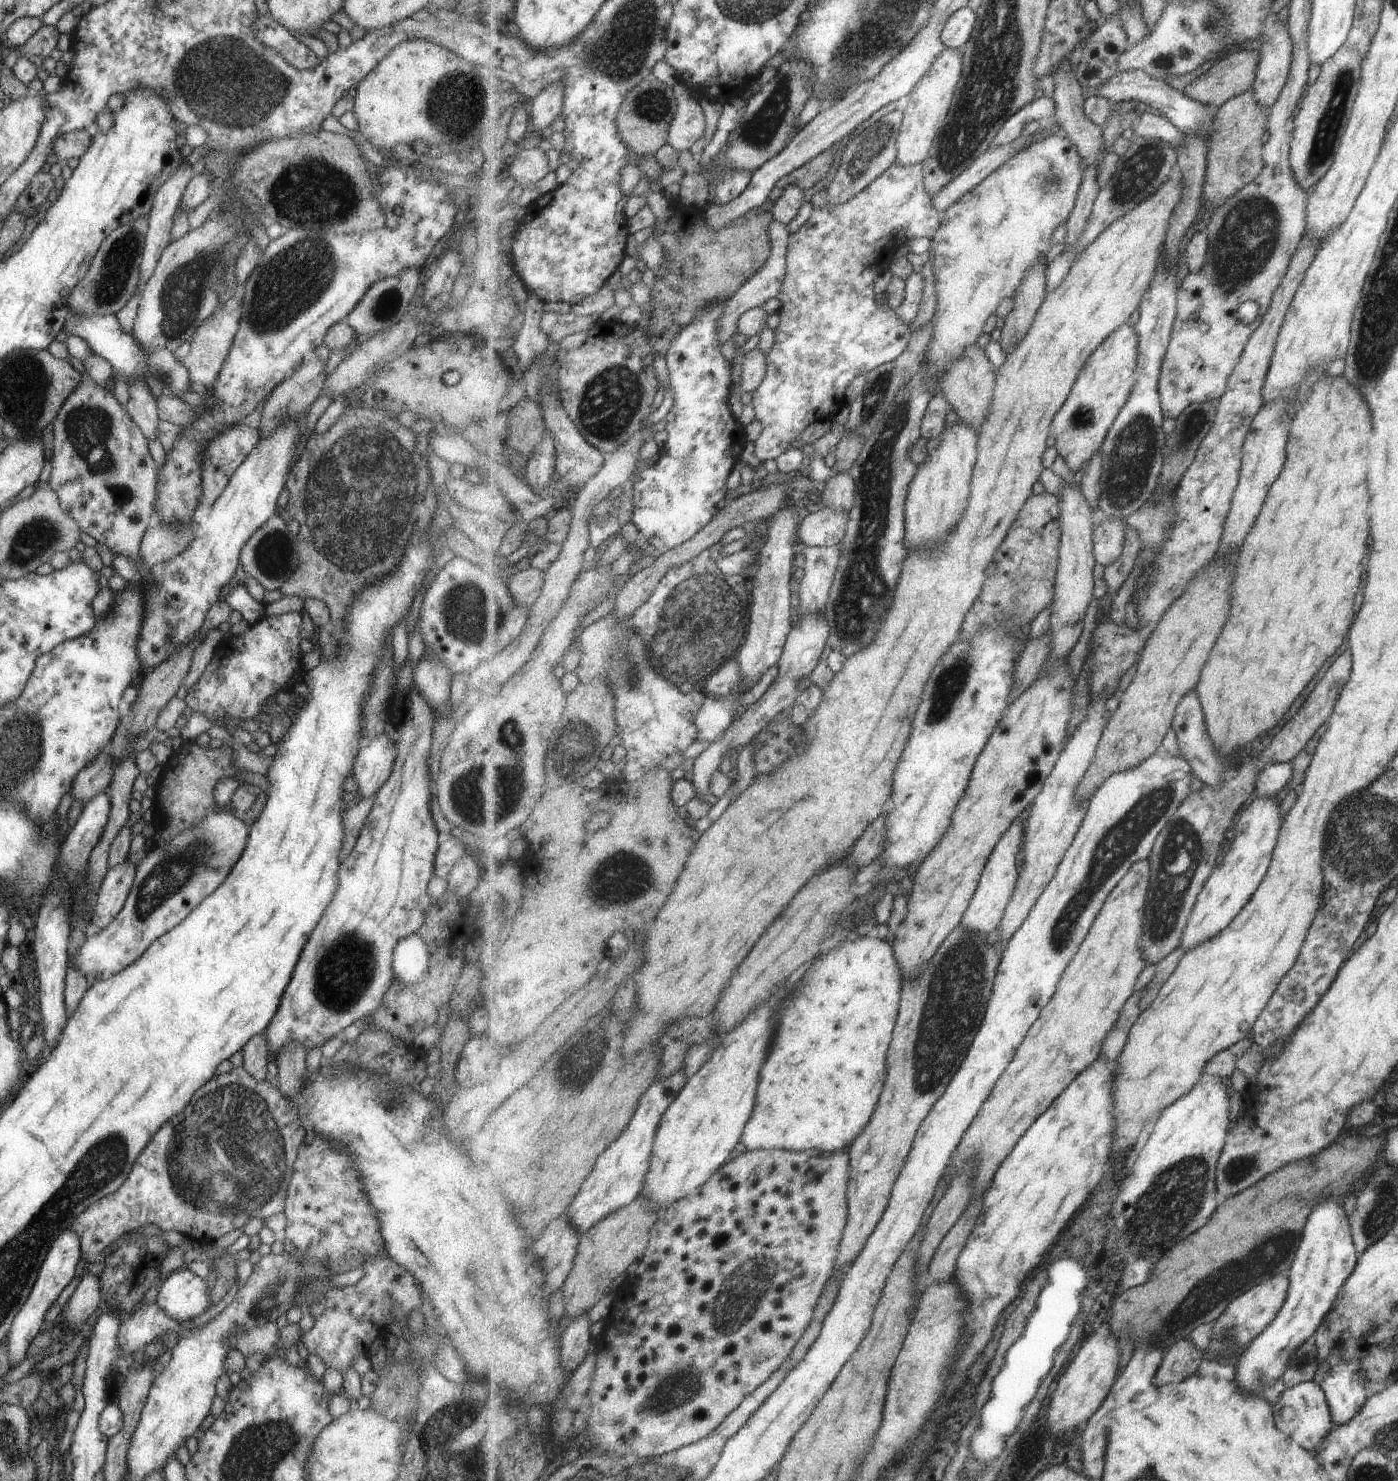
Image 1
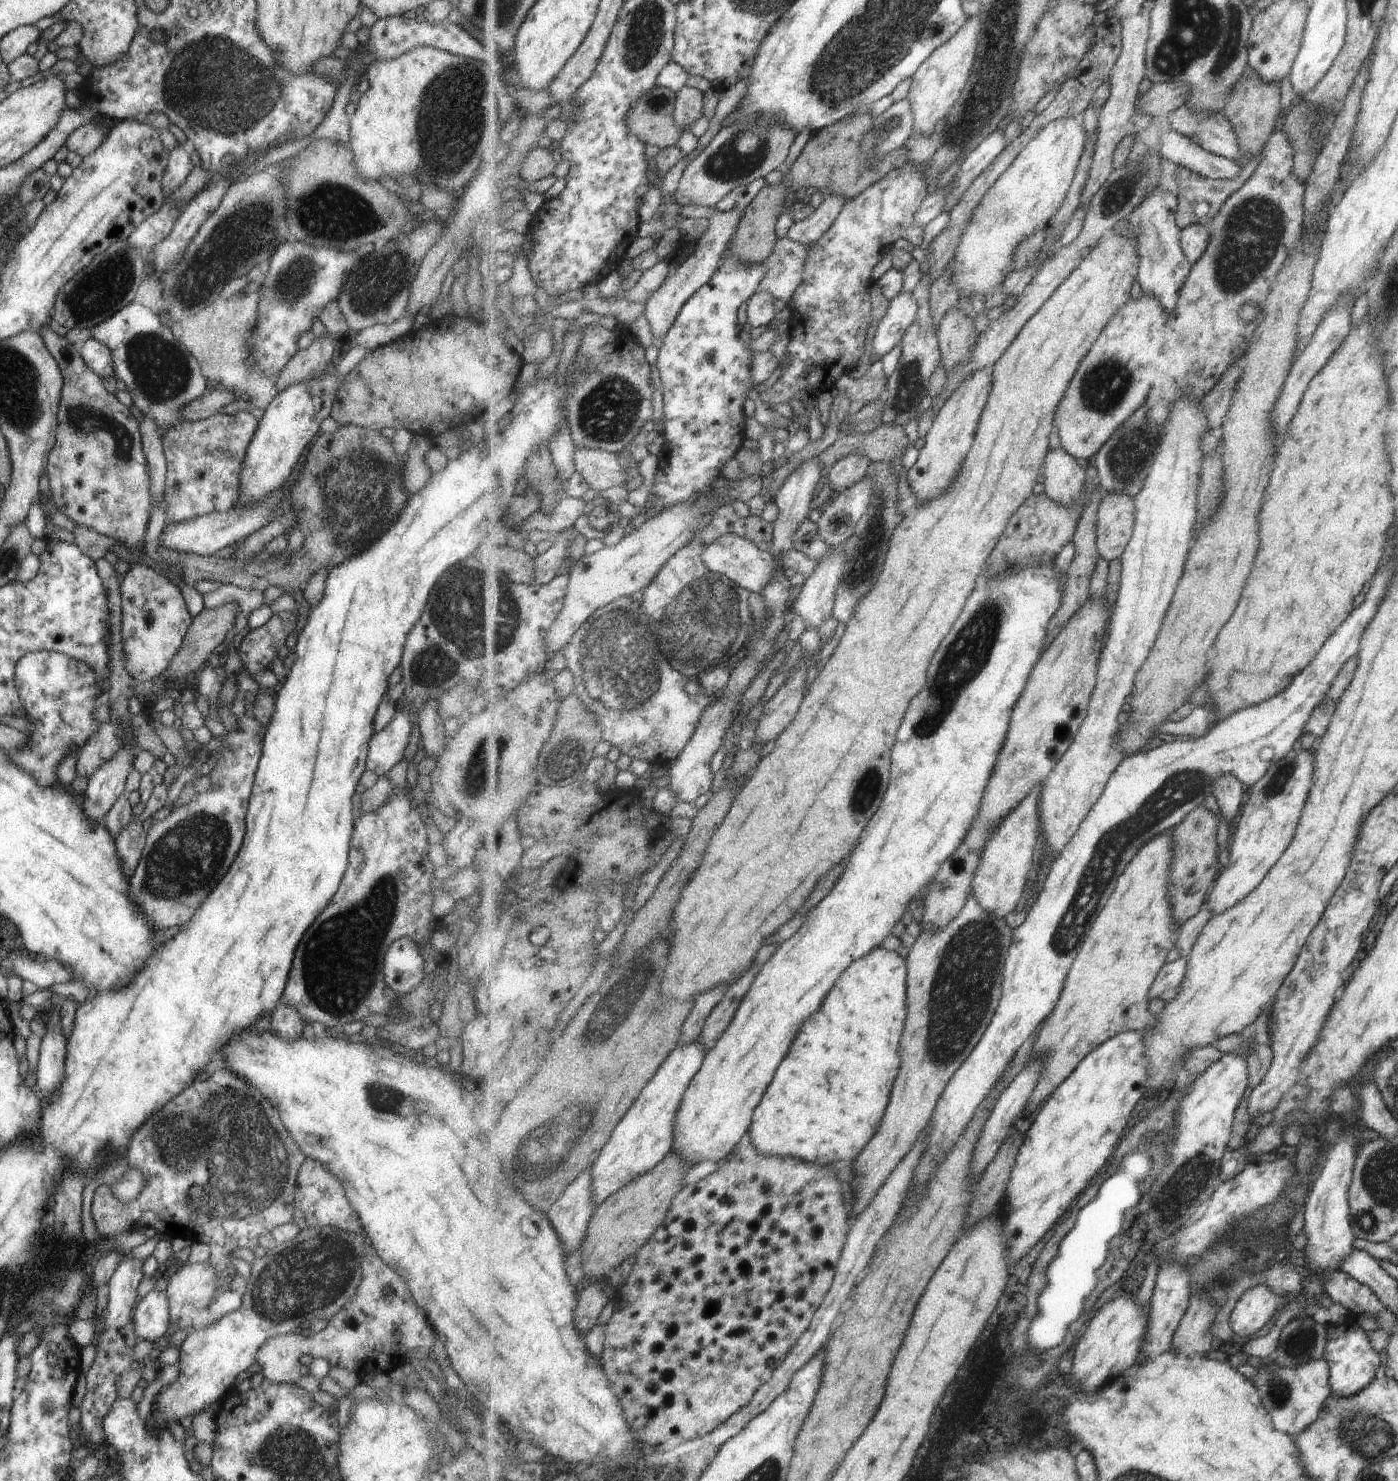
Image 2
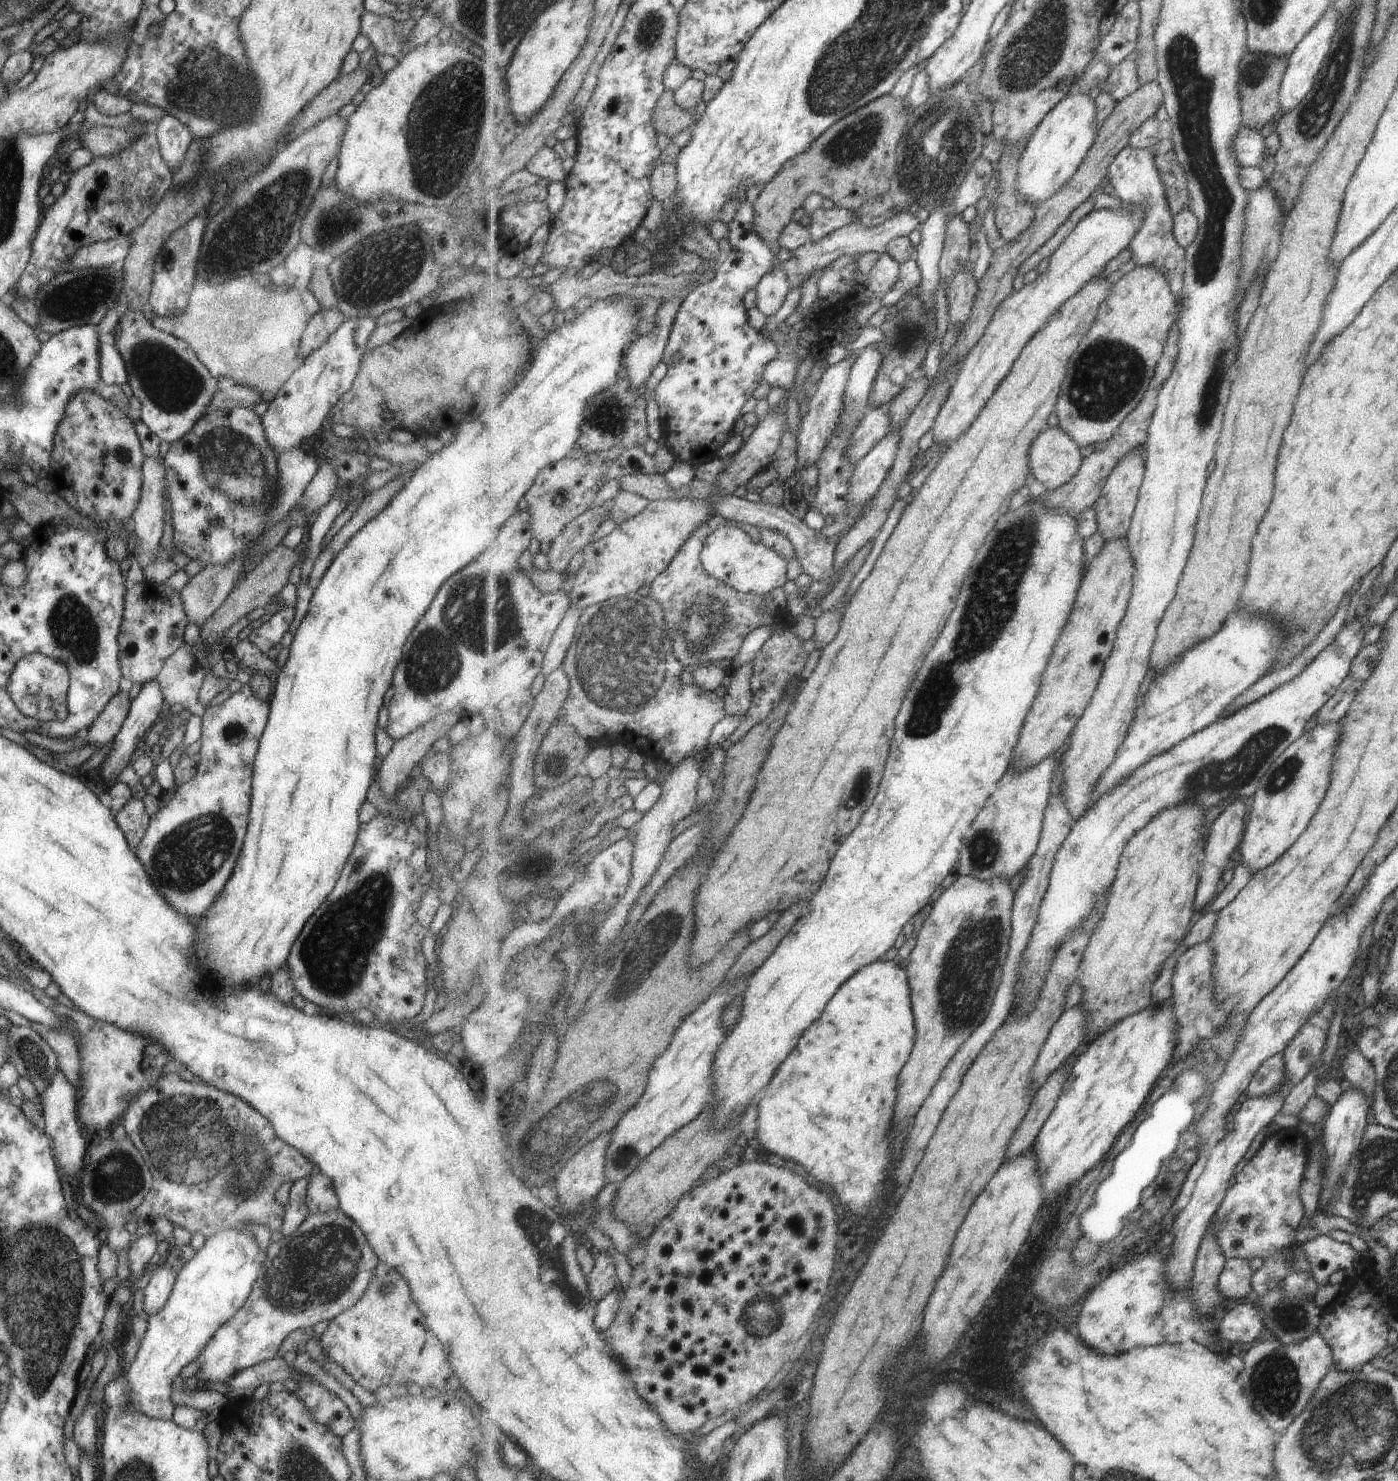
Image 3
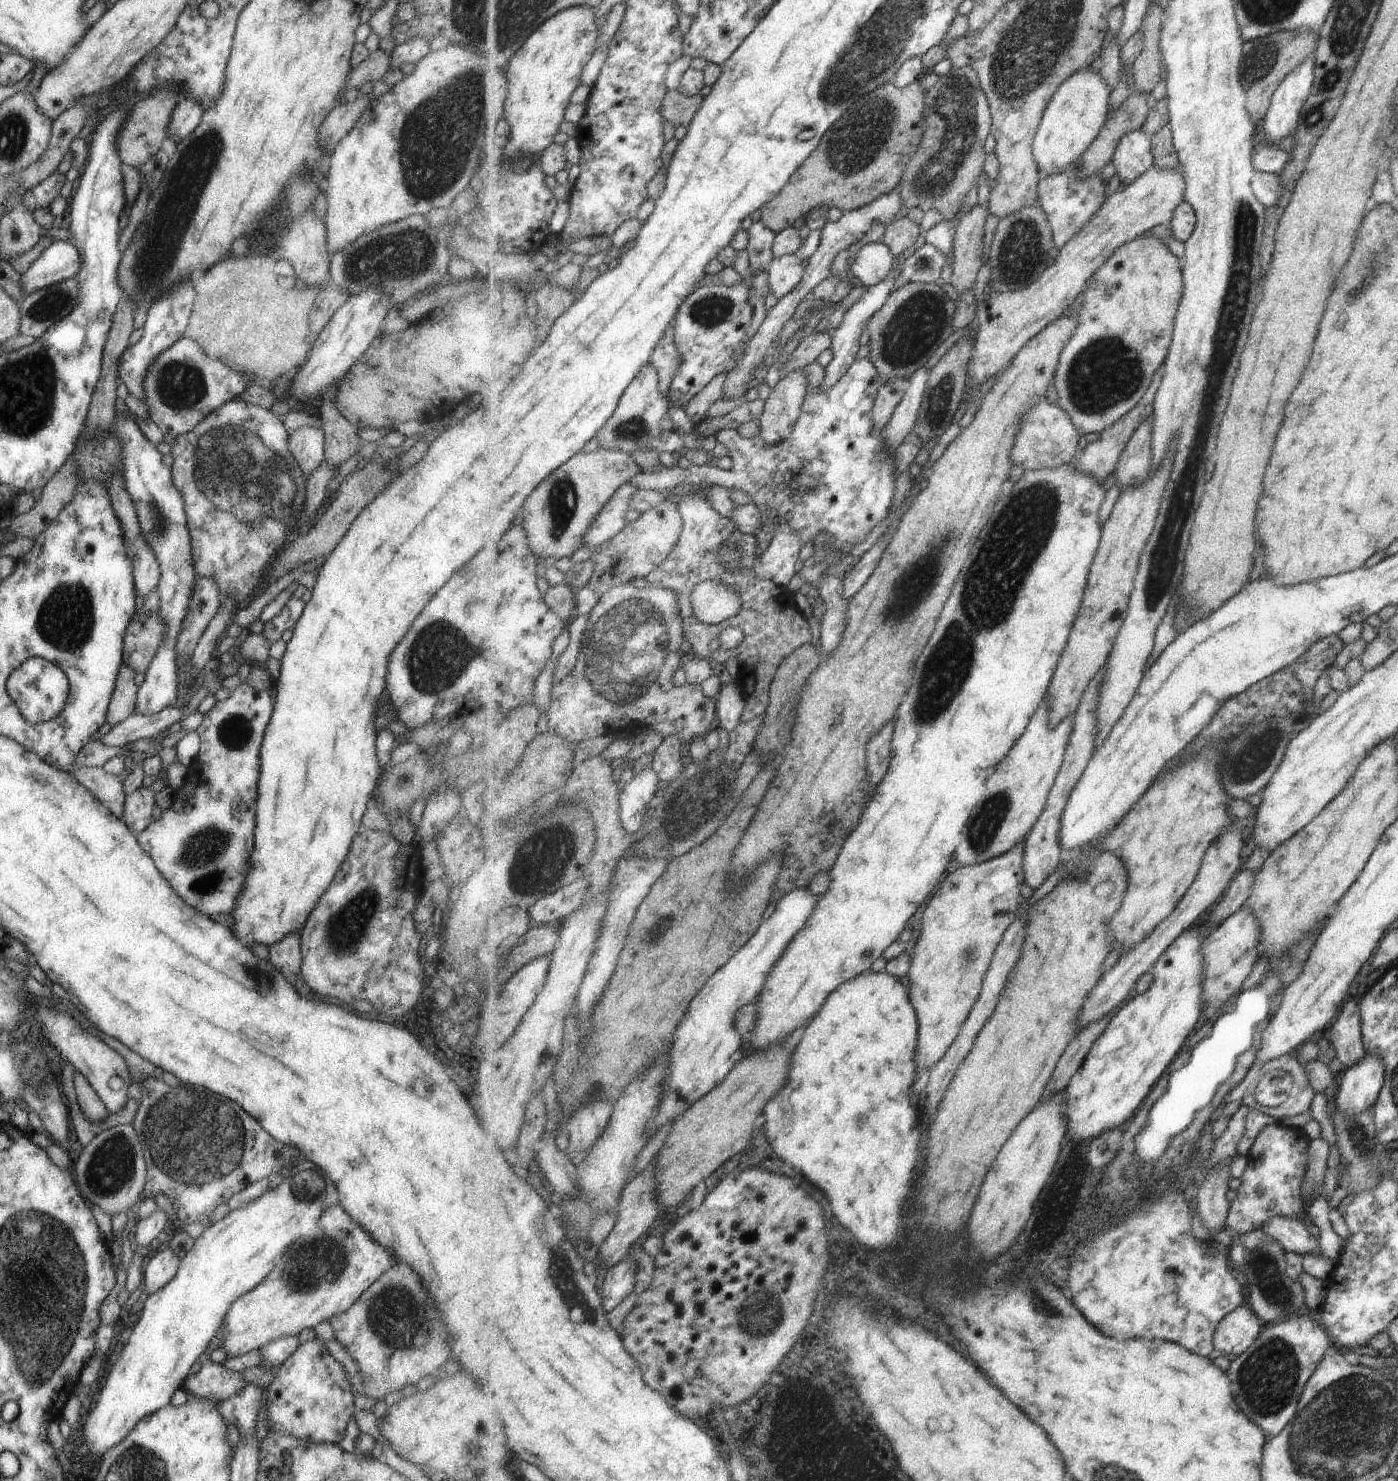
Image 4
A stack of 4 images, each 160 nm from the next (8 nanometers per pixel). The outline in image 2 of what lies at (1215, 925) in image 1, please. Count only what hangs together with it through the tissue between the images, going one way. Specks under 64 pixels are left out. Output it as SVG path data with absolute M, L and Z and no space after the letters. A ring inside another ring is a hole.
M1301 747L1296 751L1290 751L1252 786L1233 832L1234 839L1228 863L1216 878L1208 899L1204 902L1204 908L1211 911L1213 917L1232 909L1247 898L1265 880L1284 850L1291 844L1300 818L1300 810L1304 808L1312 784L1314 766L1311 756L1306 751Z

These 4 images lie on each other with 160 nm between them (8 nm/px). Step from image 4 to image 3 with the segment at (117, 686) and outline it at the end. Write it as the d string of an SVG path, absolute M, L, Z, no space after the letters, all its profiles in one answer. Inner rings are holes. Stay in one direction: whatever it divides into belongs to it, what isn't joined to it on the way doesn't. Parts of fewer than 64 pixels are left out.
M118 690L85 730L86 744L93 746L96 751L105 744L111 743L114 736L120 731L129 707L127 691Z

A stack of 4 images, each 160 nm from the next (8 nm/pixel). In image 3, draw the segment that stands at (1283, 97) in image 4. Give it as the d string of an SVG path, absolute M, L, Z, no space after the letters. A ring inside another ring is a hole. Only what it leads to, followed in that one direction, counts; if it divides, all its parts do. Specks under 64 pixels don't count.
M1331 4L1324 10L1320 19L1317 19L1315 26L1305 34L1303 40L1293 49L1293 52L1287 55L1287 68L1284 70L1279 92L1279 101L1286 113L1299 105L1316 84L1316 78L1330 52L1337 22L1338 10Z

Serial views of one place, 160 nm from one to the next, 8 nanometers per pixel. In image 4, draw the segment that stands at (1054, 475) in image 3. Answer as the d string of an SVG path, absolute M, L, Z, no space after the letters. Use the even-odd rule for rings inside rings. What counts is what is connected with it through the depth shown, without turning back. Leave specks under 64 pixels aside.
M1043 399L1020 422L1020 434L1012 450L1013 462L1025 471L1055 469L1069 465L1075 462L1079 454L1079 438L1081 438L1080 431L1059 403L1053 406Z

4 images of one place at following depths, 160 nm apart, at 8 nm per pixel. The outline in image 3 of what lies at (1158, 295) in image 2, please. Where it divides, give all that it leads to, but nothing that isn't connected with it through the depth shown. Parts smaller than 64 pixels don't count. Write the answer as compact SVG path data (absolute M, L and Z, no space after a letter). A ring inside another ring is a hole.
M1127 146L1115 157L1108 169L1108 177L1114 187L1115 195L1119 196L1122 204L1127 209L1132 207L1144 209L1142 227L1128 246L1132 255L1130 266L1154 266L1157 270L1163 271L1168 281L1172 283L1170 287L1173 294L1179 296L1184 289L1188 268L1186 248L1177 242L1174 234L1175 216L1170 210L1168 194L1156 165L1154 149L1145 150Z

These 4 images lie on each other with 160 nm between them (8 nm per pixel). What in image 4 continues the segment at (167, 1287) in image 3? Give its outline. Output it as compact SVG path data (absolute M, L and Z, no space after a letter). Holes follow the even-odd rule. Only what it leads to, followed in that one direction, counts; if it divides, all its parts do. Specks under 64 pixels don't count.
M166 1243L157 1248L155 1255L145 1264L145 1268L142 1268L147 1294L153 1294L159 1288L163 1288L173 1278L179 1261Z

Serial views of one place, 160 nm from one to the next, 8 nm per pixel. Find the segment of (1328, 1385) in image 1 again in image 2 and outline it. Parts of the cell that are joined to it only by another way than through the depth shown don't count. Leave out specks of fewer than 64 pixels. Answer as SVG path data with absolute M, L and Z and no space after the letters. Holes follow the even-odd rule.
M1353 1318L1339 1326L1326 1327L1326 1341L1322 1351L1322 1359L1329 1367L1329 1384L1337 1399L1352 1397L1364 1389L1373 1379L1379 1366L1379 1358L1367 1339L1365 1331L1355 1325Z

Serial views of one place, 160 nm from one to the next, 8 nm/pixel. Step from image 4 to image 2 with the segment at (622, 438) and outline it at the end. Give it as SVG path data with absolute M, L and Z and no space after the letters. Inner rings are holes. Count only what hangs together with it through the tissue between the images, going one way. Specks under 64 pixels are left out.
M714 208L713 214L708 219L709 226L697 242L696 251L678 268L677 272L667 277L663 286L653 294L652 299L646 304L644 316L649 322L651 334L653 335L653 344L657 348L662 345L664 336L673 326L685 303L704 284L707 284L721 267L726 248L729 246L733 235L737 232L742 216L743 214L737 209L720 210Z

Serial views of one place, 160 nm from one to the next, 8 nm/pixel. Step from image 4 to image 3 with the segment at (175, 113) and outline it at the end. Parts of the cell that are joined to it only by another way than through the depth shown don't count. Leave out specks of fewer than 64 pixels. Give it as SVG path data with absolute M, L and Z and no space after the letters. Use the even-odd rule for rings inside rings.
M165 114L156 124L155 134L160 146L160 155L170 170L175 171L193 139L189 129L172 116Z

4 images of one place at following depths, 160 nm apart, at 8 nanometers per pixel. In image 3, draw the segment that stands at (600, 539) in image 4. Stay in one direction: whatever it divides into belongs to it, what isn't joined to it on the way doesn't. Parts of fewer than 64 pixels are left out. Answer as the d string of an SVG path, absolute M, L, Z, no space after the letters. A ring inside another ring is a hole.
M607 502L605 506L597 507L593 510L585 511L580 517L577 517L573 522L570 522L564 529L563 532L552 540L550 550L547 554L548 566L551 570L556 573L567 573L567 566L569 566L569 562L573 560L573 556L575 554L579 554L579 552L585 550L591 543L591 538L593 538L593 534L597 532L597 520L609 510L611 515L611 510L613 510L615 503Z

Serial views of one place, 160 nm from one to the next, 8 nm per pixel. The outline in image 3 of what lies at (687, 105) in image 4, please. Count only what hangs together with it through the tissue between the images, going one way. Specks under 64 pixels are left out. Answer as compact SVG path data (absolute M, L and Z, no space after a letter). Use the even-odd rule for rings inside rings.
M666 90L652 110L652 119L658 134L666 134L674 140L674 136L683 131L692 130L697 124L693 114L693 111L683 110L676 103L675 92Z

